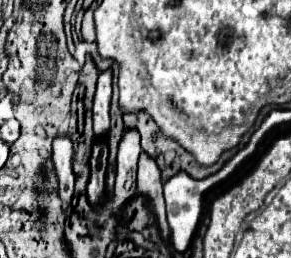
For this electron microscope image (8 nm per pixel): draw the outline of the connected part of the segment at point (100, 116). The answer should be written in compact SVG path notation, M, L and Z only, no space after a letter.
M111 73L99 75L97 93L93 99L93 131L95 139L101 139L109 131L109 101L111 101Z

